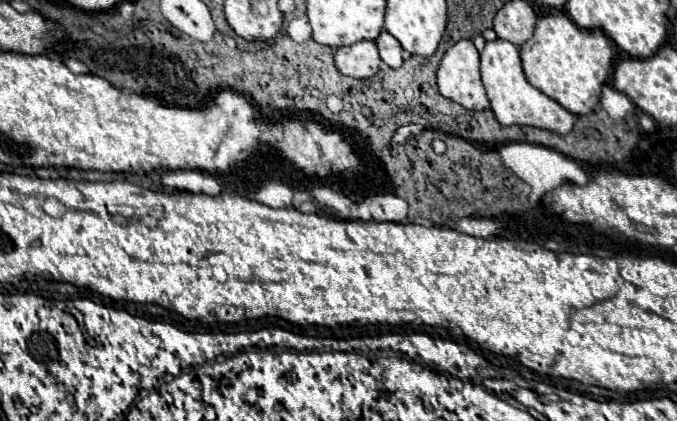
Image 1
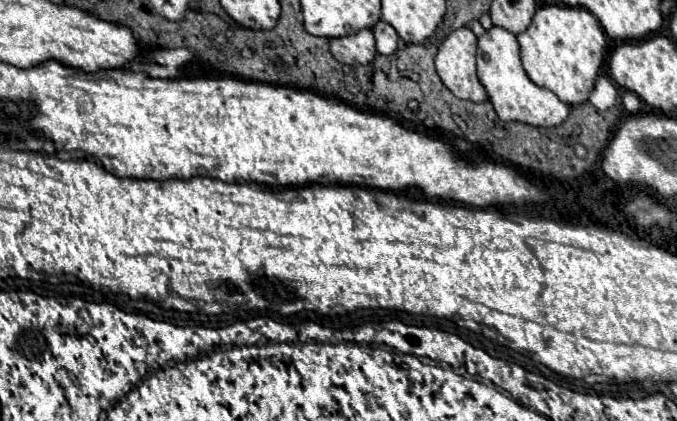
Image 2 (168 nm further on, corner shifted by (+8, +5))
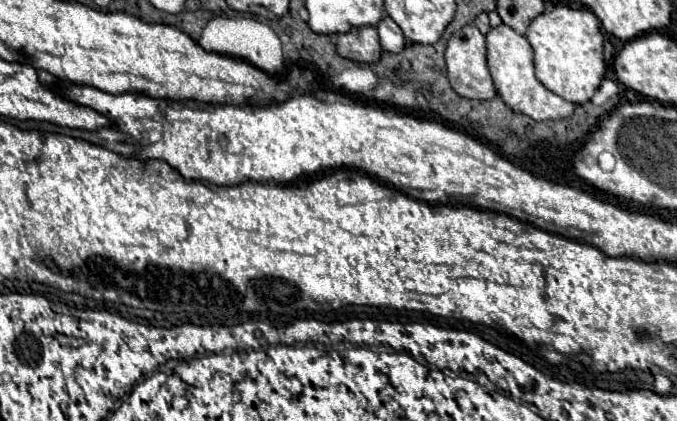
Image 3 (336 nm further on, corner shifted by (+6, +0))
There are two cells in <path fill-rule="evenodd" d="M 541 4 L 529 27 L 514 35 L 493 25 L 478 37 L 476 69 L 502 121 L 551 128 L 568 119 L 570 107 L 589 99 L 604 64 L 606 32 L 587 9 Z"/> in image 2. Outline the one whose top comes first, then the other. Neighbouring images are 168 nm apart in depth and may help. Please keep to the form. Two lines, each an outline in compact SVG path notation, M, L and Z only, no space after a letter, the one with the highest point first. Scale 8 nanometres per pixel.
M541 4L529 27L516 35L519 40L520 57L529 79L549 91L553 91L560 101L573 106L589 99L595 82L604 64L604 52L608 48L606 32L599 20L587 9Z
M493 25L478 37L476 69L479 80L487 90L488 100L493 104L500 120L551 128L568 119L571 106L560 101L553 91L539 87L529 79L521 62L519 40L504 27Z

